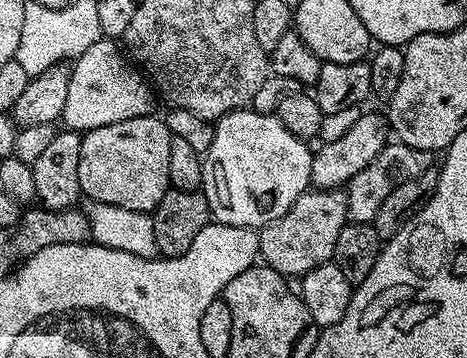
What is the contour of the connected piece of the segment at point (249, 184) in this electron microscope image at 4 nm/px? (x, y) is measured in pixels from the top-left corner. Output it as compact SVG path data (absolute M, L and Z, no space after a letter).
M252 107L240 108L237 112L229 112L227 115L221 117L220 120L216 121L213 129L213 141L208 150L203 153L203 163L201 165L201 169L203 170L201 182L205 197L209 203L212 219L218 224L260 230L265 225L275 222L279 218L283 218L283 214L287 214L287 210L291 210L295 198L299 198L310 187L312 158L313 152L311 151L310 145L306 141L295 138L295 134L291 134L291 130L287 130L287 126L283 126L283 122L279 122L276 115L268 112L255 112Z

